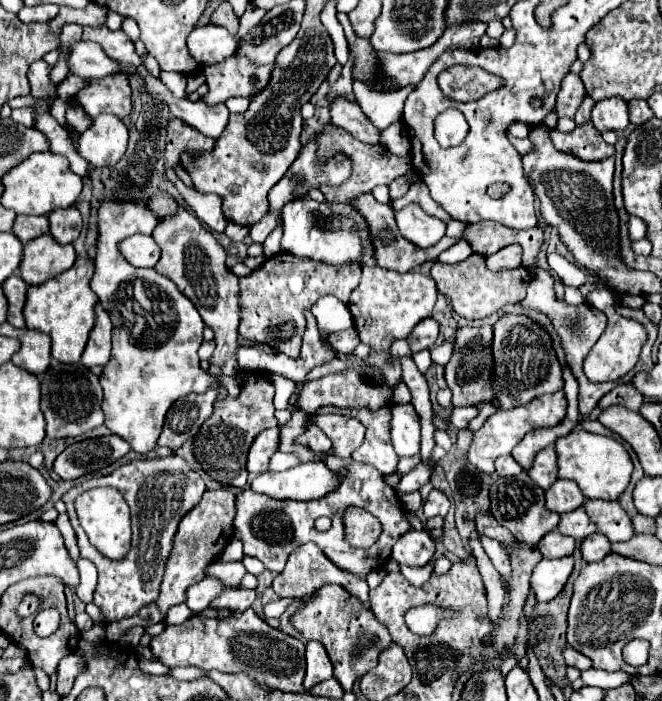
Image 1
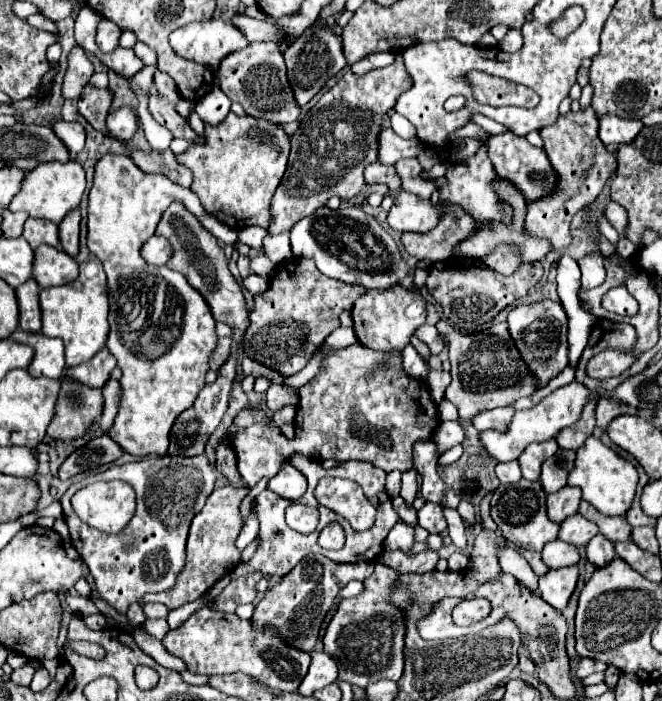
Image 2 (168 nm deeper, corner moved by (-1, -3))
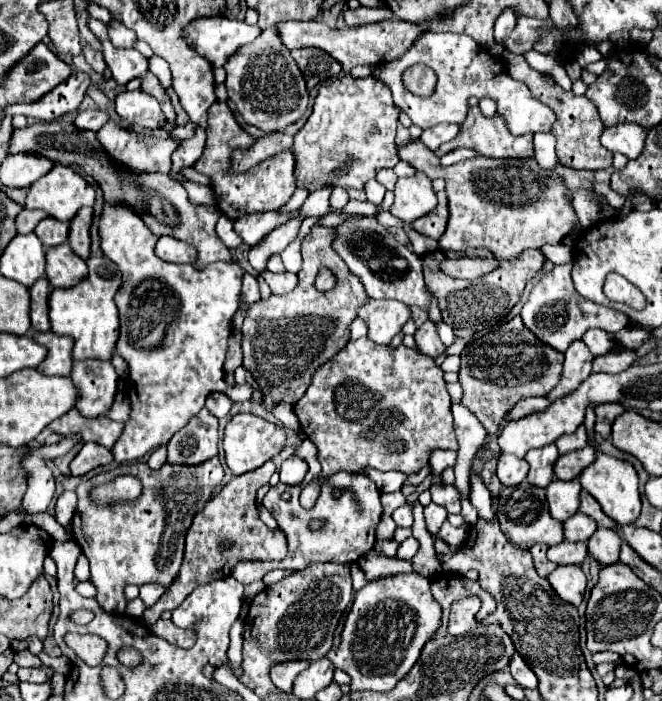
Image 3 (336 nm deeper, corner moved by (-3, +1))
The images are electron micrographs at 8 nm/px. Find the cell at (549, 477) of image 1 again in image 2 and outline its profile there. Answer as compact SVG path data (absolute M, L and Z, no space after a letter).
M558 449L552 457L548 457L542 463L542 475L540 483L546 493L556 493L560 487L566 485L568 471L572 469L574 463L574 451L570 449Z

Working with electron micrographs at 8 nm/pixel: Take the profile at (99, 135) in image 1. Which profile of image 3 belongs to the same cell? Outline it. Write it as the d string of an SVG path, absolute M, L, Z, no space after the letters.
M142 89L122 91L116 97L116 111L126 125L138 129L158 129L166 123L158 101Z

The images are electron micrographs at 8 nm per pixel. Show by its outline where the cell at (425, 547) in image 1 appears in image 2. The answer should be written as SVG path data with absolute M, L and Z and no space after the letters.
M396 523L392 527L392 531L386 537L386 549L390 551L404 551L408 553L414 547L414 527L406 525L406 523Z

